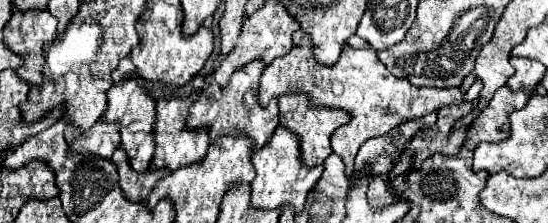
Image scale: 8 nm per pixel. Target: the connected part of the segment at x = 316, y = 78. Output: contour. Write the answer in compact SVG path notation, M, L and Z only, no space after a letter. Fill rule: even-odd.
M301 39L287 55L273 59L265 67L259 79L259 103L265 107L273 97L285 93L297 93L297 91L307 93L315 105L345 109L353 115L351 123L339 127L331 137L331 147L343 159L345 173L349 177L355 171L353 167L355 155L367 139L385 135L409 119L423 117L435 109L463 101L463 91L459 91L459 87L451 87L451 89L415 87L407 83L407 79L391 75L387 67L377 59L375 51L353 49L347 43L343 45L337 63L333 63L331 67L319 67L311 51L311 39Z

